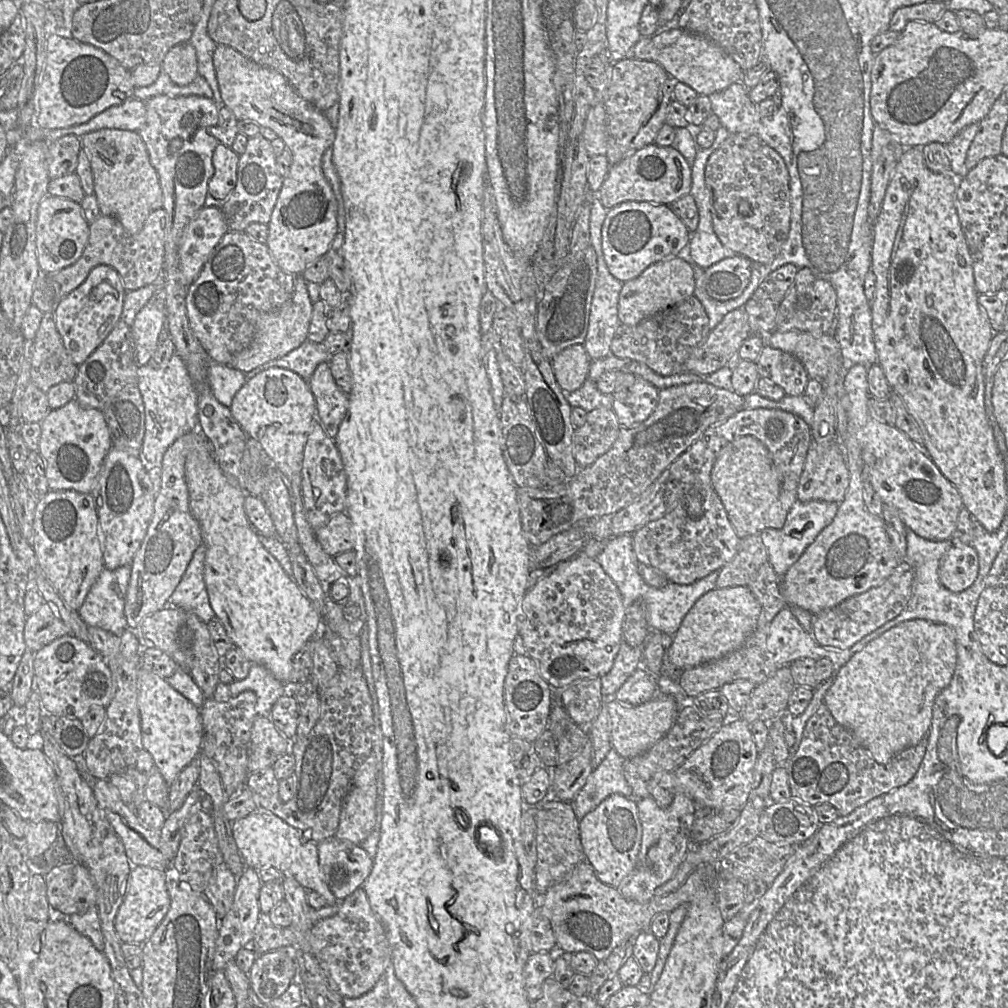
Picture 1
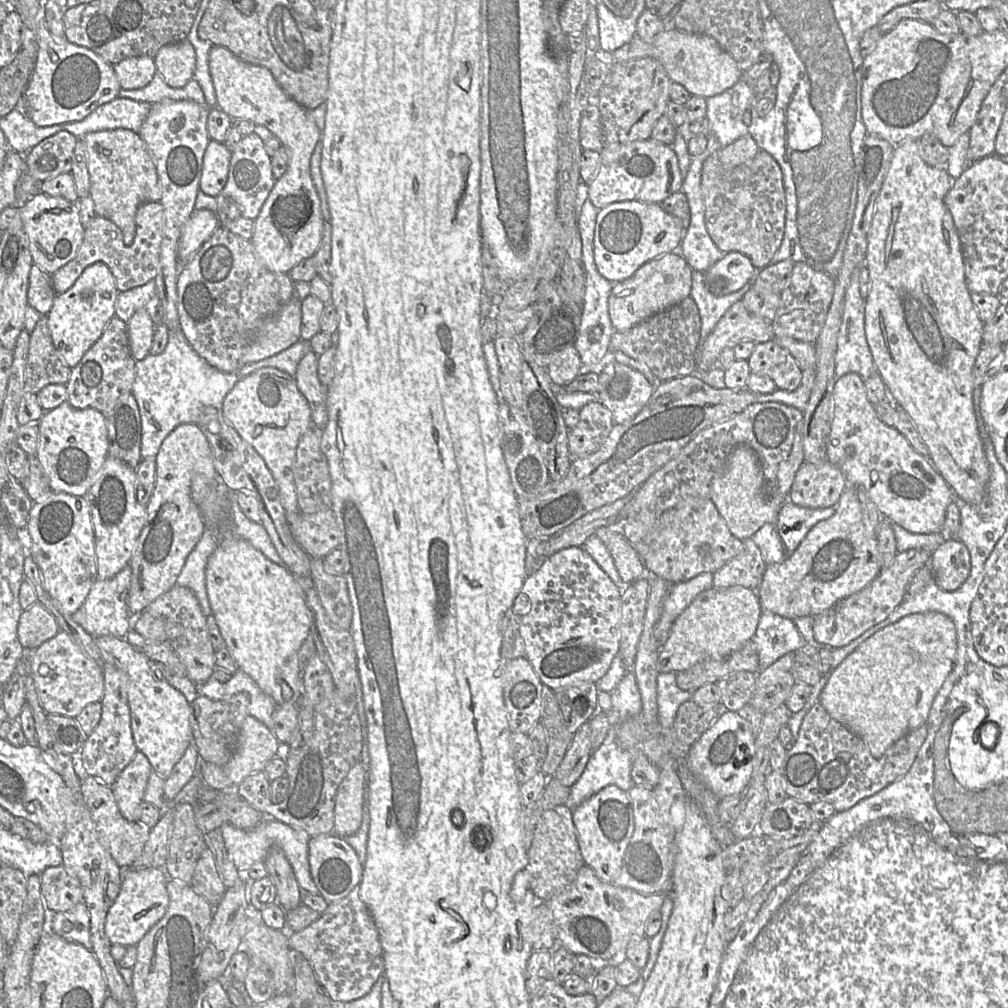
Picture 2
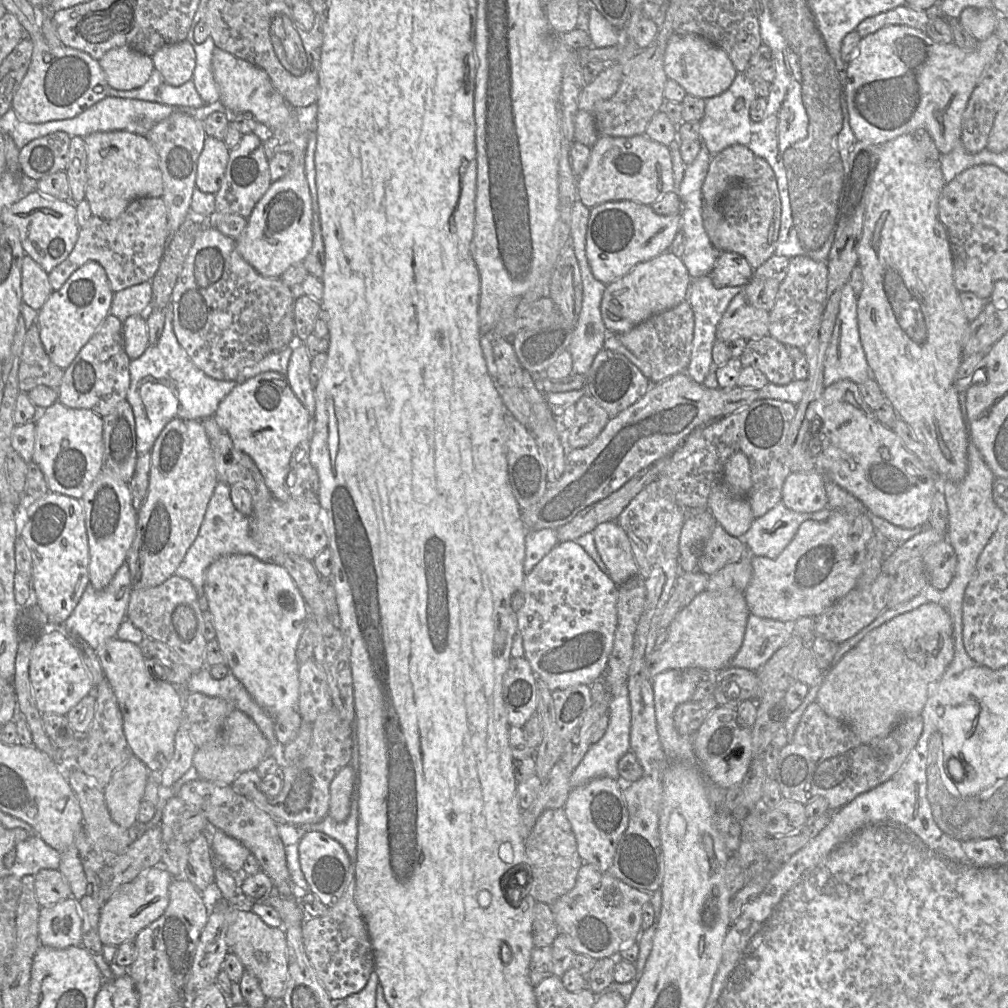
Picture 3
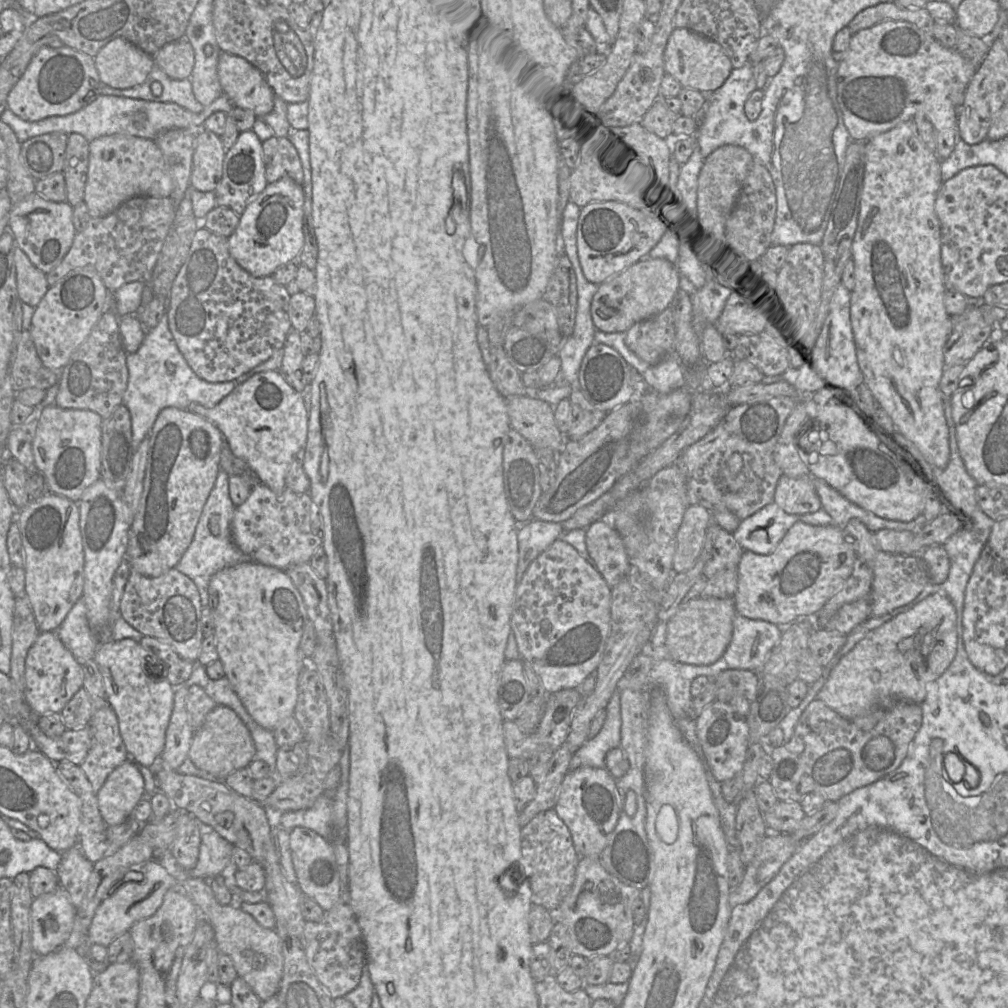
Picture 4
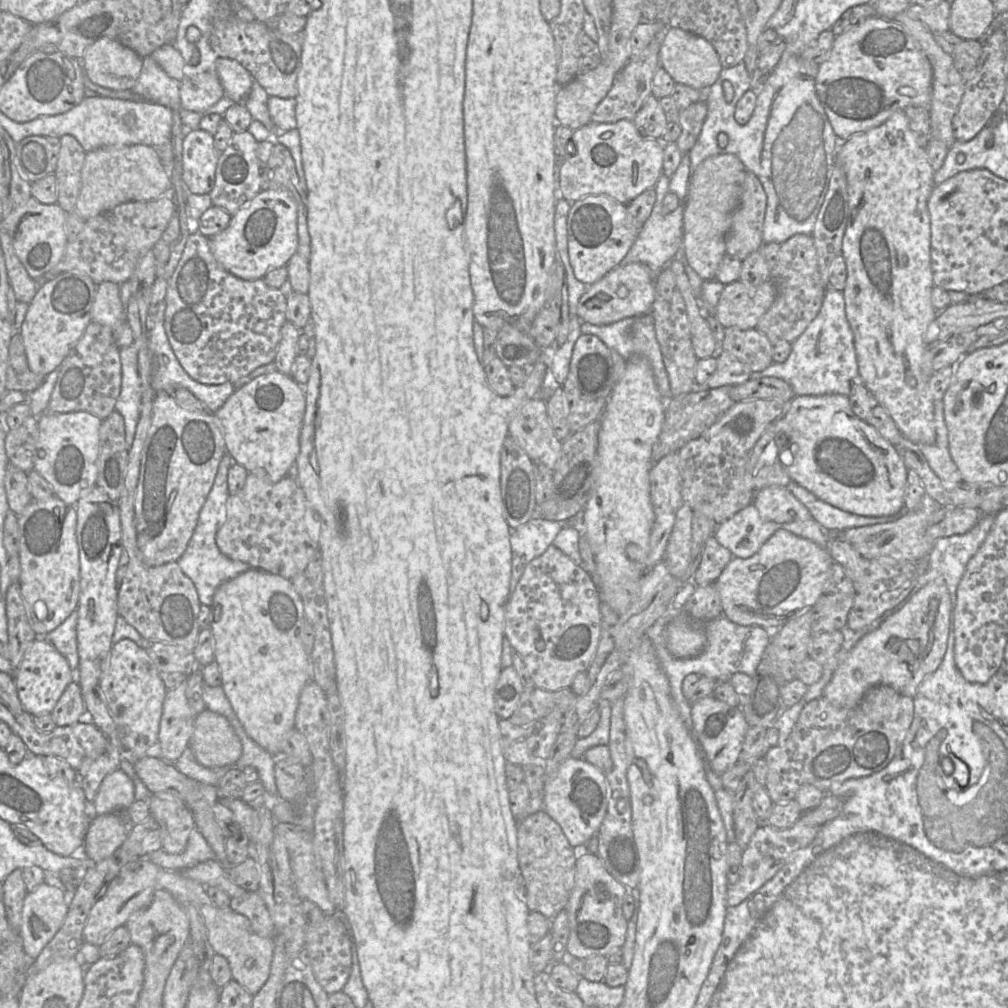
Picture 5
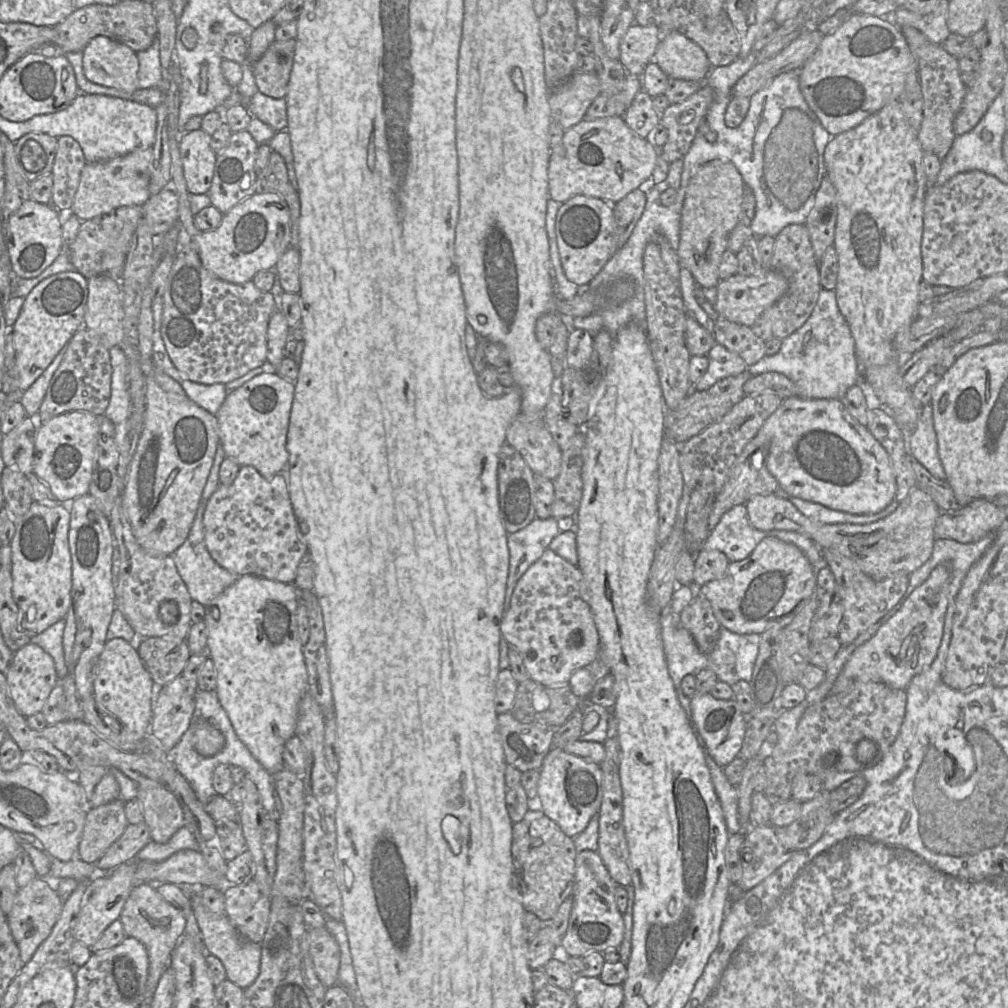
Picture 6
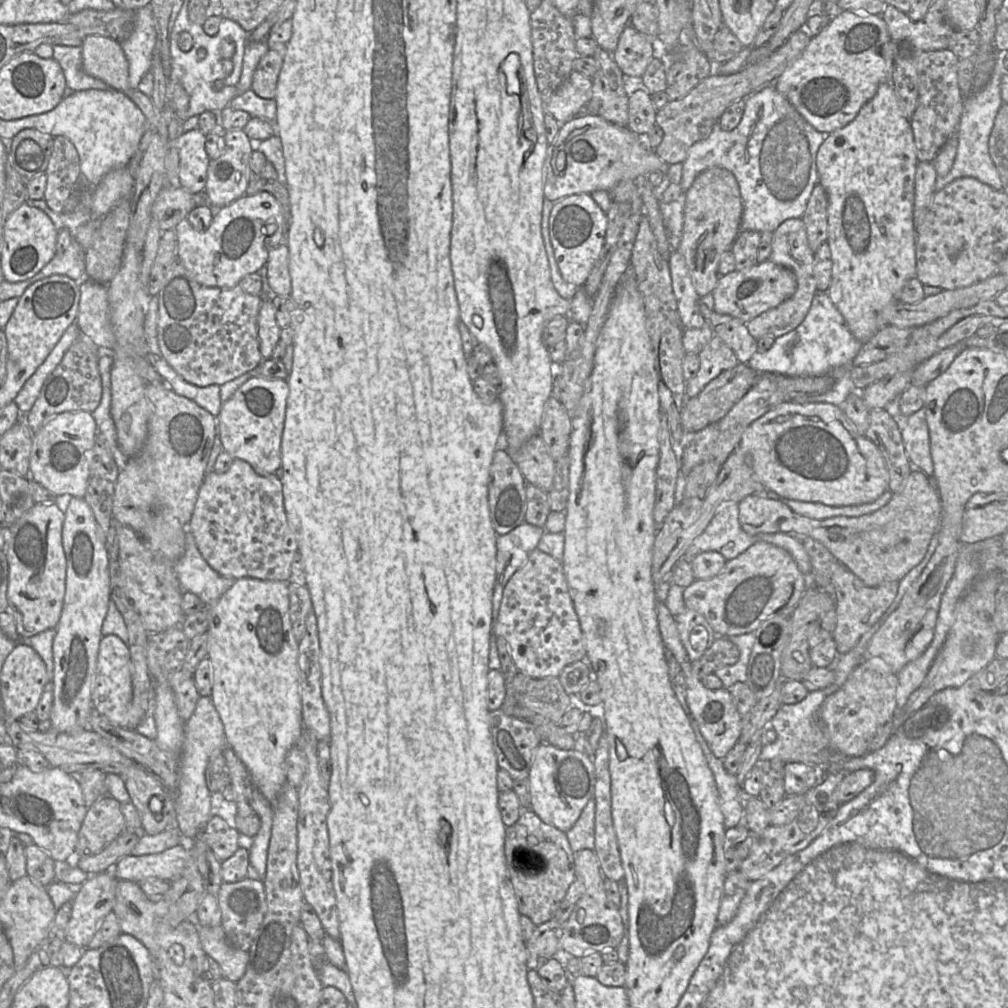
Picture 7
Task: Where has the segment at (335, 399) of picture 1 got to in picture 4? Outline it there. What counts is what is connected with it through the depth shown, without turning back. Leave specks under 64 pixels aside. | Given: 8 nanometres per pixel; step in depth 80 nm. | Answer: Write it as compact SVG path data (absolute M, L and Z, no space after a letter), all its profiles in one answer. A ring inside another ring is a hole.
M292 330L285 341L285 344L283 346L283 360L280 368L280 373L284 377L285 381L294 388L297 392L304 395L305 403L308 406L309 411L309 400L308 400L308 389L309 386L306 386L302 381L302 362L305 357L305 355L302 353L302 347L301 347L301 334Z

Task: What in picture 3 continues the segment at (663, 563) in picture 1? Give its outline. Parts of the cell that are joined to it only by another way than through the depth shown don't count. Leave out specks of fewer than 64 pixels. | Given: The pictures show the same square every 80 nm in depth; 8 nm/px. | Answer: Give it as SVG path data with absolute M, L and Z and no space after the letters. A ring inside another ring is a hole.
M716 523L701 550L697 569L711 576L727 564L738 561L747 551L742 539L728 534Z

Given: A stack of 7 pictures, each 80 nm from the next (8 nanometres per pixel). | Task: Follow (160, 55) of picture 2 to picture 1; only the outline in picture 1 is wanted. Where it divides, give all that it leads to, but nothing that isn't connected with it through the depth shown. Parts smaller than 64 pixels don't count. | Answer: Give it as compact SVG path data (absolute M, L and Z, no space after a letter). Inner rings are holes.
M189 41L175 45L165 55L161 67L172 82L177 85L188 85L198 75L195 48Z

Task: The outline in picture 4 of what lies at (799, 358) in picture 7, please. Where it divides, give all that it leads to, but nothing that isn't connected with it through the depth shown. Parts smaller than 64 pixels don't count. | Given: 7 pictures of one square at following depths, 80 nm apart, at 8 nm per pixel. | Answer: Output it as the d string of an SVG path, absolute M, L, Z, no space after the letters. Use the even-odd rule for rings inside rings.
M839 285L831 298L828 315L809 352L807 361L799 368L788 368L781 376L764 376L761 383L785 381L801 395L812 395L829 387L841 388L849 392L856 391L864 379L857 360L850 320L850 300L851 291Z

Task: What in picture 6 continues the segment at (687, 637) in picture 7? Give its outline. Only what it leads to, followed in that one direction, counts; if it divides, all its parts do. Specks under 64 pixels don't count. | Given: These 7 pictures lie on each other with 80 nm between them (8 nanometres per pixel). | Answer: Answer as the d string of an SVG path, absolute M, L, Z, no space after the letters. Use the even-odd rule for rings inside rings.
M697 594L680 612L679 620L693 636L701 652L710 653L715 648L721 626L706 598Z

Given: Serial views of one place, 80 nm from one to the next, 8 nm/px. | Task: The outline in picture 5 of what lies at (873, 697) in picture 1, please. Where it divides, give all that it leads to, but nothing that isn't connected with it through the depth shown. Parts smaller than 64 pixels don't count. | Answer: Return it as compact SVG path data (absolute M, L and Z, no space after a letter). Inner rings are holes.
M935 579L918 590L907 603L885 620L876 630L863 637L847 654L824 690L823 697L833 705L851 709L856 707L866 692L877 685L890 686L896 691L914 696L921 681L940 665L947 649L950 630L951 598L945 582Z

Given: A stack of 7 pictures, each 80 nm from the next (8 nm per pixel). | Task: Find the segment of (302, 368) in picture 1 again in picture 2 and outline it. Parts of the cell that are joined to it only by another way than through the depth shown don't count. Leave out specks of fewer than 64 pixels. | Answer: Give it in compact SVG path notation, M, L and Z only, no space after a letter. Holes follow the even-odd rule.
M300 340L279 354L241 367L237 373L242 379L262 368L276 368L294 377L300 361L310 351L309 341Z

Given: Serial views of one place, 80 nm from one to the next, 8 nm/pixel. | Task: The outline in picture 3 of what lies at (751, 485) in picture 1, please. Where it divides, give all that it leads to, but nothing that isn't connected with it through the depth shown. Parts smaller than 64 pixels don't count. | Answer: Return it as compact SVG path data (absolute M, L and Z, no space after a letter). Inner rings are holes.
M737 451L726 462L722 477L713 486L709 495L707 507L716 523L721 525L728 534L739 539L742 539L755 519L747 499L751 485L749 460L743 452Z

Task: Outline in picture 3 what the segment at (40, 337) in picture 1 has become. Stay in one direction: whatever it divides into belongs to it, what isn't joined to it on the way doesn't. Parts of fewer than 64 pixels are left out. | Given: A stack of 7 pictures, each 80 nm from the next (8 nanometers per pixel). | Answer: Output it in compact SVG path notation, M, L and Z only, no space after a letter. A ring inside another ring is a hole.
M33 324L26 332L21 355L18 385L20 392L28 393L37 386L58 388L64 376L64 369L55 365L40 339L38 326Z

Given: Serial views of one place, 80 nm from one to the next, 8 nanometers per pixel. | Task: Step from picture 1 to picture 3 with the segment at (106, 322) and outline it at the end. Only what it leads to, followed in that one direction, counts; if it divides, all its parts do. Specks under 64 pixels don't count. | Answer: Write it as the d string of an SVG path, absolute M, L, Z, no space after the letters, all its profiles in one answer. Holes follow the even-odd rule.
M88 262L81 266L59 290L51 293L38 311L36 325L44 349L55 365L64 370L70 366L110 314L113 296L106 272L97 262Z

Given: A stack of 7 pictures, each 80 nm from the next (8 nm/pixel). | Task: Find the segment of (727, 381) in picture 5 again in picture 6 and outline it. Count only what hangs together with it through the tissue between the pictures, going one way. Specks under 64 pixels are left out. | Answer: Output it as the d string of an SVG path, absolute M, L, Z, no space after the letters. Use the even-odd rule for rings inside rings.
M716 343L706 356L709 361L707 371L697 383L693 384L693 390L707 390L724 378L748 370L748 366L738 354L729 351L719 343Z

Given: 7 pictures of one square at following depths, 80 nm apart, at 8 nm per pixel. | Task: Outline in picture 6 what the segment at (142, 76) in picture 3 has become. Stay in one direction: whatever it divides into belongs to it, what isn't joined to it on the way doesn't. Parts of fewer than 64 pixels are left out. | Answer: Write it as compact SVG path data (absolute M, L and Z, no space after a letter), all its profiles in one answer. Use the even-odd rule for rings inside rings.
M106 36L94 37L83 50L83 72L95 84L133 93L138 69L136 52Z

